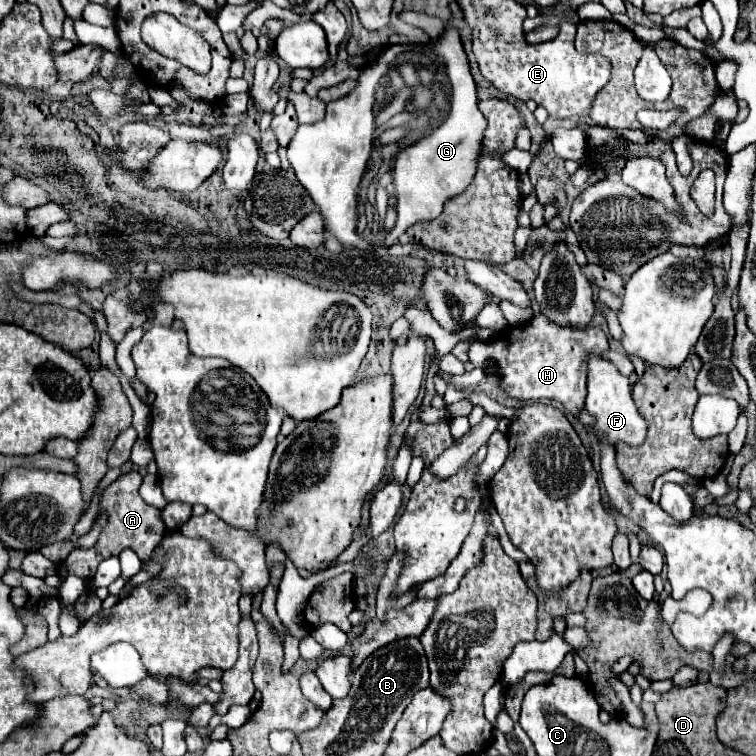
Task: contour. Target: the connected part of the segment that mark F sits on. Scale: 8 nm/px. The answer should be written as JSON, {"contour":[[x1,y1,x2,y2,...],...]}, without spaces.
{"contour":[[590,358,586,410,588,410,590,416,594,416,594,426,592,428,594,428,596,436,602,438,612,448,618,448,618,444,642,446,642,442,646,440,648,422,642,418,642,414,636,410,636,406,632,402,630,382,606,358]]}

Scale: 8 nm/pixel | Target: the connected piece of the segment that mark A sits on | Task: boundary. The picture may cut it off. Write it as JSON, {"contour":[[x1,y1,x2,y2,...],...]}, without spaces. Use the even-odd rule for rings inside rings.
{"contour":[[132,470,124,476,120,476,116,482,112,482,104,490,102,500,100,500,100,510,104,510,108,514,108,526,102,530,98,542,90,550,72,550,70,556,58,568,60,584,66,580,68,574,74,574,86,582,86,592,76,602,62,604,62,610,72,612,80,622,86,622,94,612,98,612,102,608,102,600,94,594,96,588,92,586,92,578,94,578,100,562,110,556,118,556,124,548,134,550,140,560,146,560,146,558,150,558,150,550,154,550,154,542,158,542,158,538,162,538,162,534,166,534,166,526,160,518,160,510,154,506,148,506,140,498,140,494,138,494,140,484,142,484,142,476,136,470],[60,570,62,570,62,574,60,574]]}

